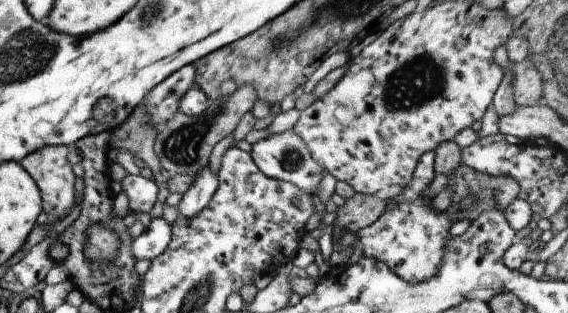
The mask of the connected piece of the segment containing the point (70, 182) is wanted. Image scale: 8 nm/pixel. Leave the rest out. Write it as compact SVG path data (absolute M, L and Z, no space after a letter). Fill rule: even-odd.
M50 145L20 161L36 181L42 193L42 209L50 220L64 218L74 203L76 175L67 160L70 152L69 145Z

